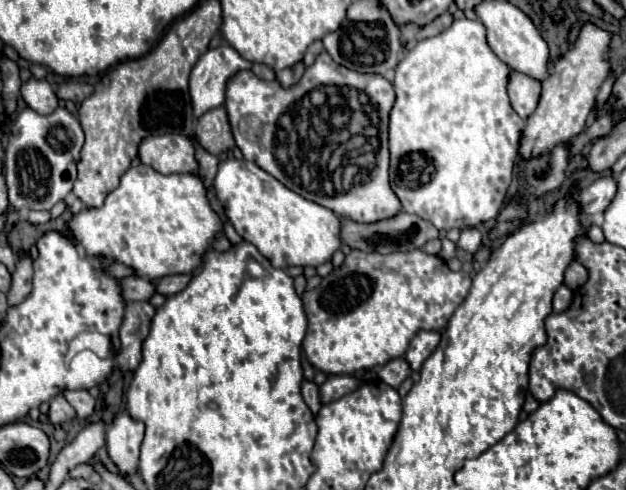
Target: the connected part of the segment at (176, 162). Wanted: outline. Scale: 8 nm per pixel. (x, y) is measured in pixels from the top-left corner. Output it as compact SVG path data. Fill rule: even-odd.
M181 133L151 135L141 141L139 159L163 175L197 171L195 145Z

